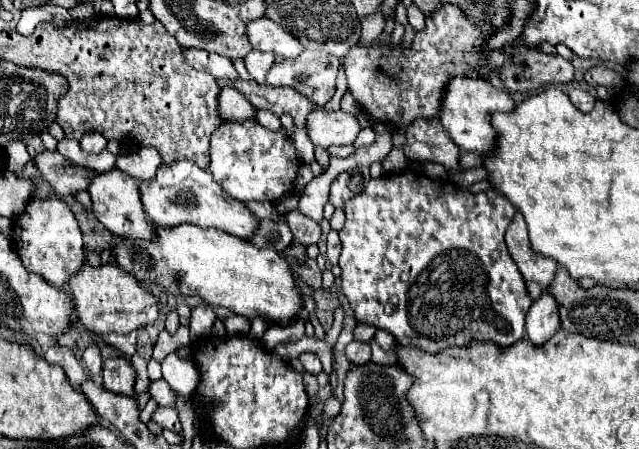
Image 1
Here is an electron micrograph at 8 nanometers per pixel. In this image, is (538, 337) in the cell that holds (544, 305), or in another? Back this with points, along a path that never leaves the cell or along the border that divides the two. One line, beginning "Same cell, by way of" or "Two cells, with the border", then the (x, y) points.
Same cell, by way of (534, 329)

